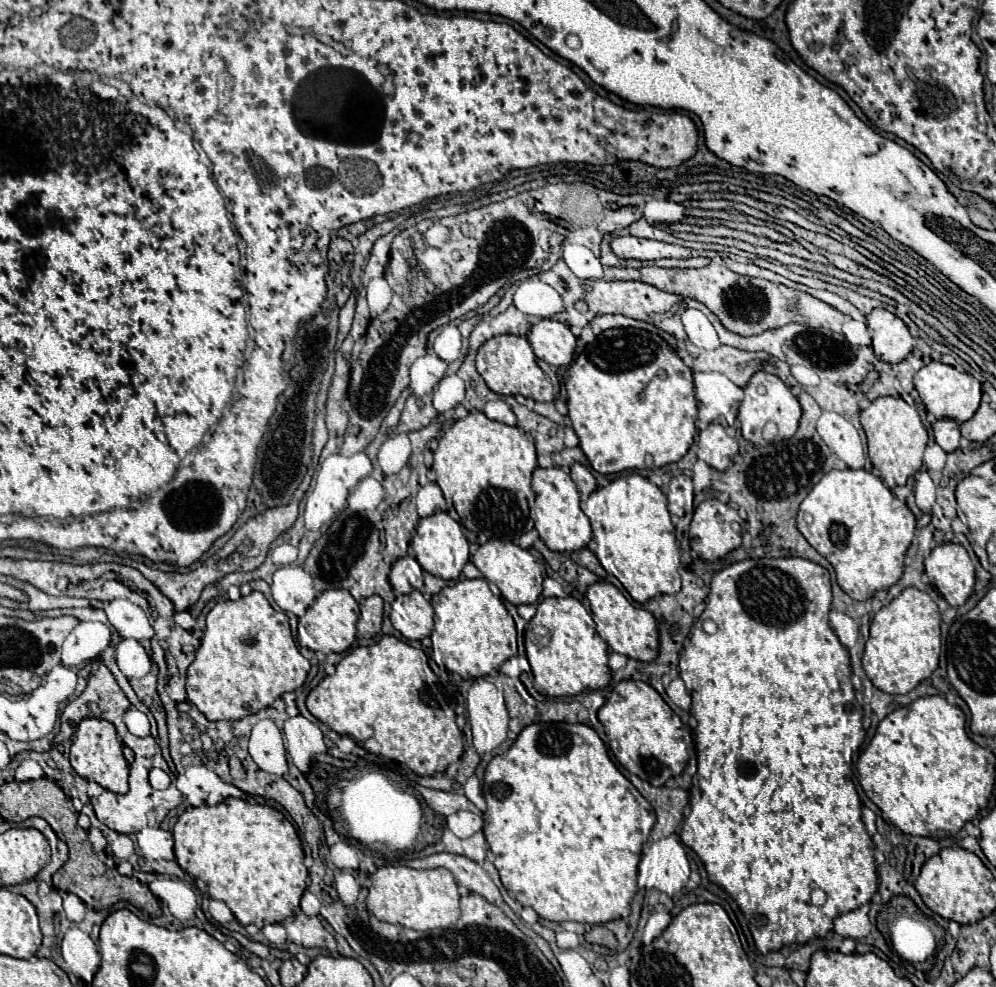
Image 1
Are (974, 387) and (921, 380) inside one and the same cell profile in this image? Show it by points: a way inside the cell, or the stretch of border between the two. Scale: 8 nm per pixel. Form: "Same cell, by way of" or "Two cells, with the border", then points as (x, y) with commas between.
Same cell, by way of (974, 390)

